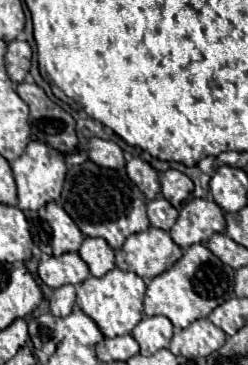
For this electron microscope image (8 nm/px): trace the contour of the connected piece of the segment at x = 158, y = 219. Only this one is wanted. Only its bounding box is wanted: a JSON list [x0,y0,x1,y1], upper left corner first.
[148,196,178,230]

